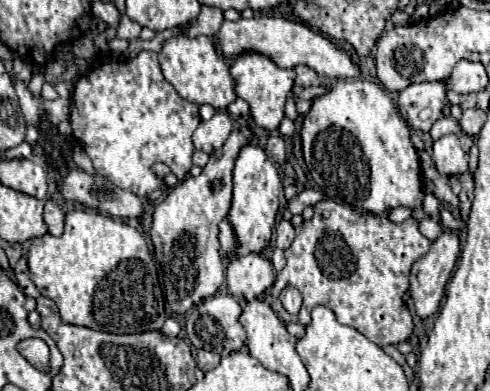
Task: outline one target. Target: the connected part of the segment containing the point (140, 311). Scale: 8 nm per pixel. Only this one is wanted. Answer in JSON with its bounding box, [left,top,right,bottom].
[28,211,166,333]

